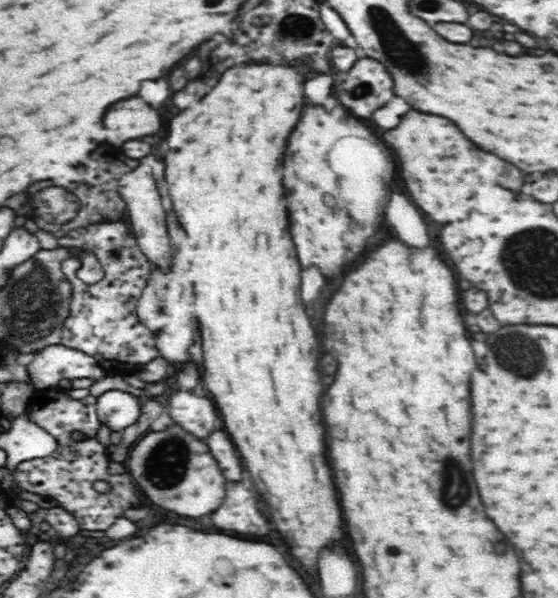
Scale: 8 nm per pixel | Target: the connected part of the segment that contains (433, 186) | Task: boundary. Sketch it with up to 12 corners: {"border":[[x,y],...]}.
{"border":[[438,115],[382,137],[426,219],[462,219],[478,187],[520,191],[518,167]]}

